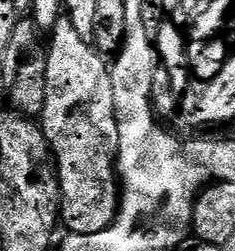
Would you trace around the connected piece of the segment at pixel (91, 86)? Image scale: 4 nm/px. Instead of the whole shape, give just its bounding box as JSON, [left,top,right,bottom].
[39,16,121,235]

